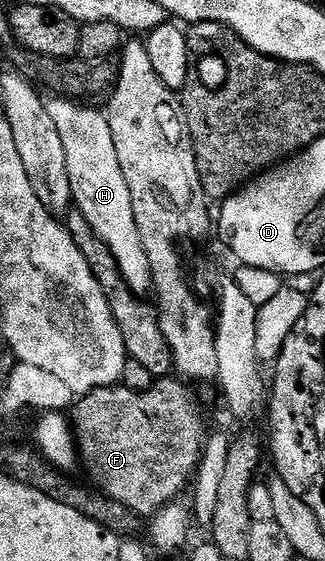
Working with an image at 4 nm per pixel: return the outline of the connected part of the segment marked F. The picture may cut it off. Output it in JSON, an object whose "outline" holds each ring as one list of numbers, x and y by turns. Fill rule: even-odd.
{"outline":[[166,377,146,391,134,391,125,385,101,387,89,391,73,404,72,434,76,451,80,463,86,466,87,473,94,478,93,486,139,517,153,517,160,508,175,502,181,496,178,494,191,486,198,462,202,459,208,427,202,424,202,411,193,393,185,386,189,387,177,378]]}

